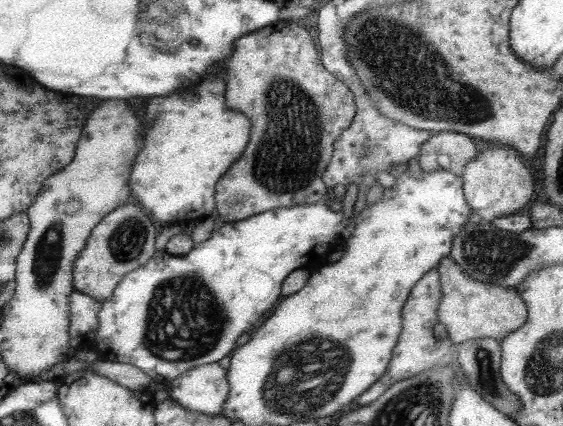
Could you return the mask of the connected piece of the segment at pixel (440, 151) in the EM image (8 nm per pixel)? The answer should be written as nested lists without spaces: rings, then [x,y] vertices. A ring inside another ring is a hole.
[[[437,132],[423,142],[418,155],[418,163],[422,171],[445,171],[462,177],[464,166],[478,155],[470,136],[453,132]],[[437,157],[447,157],[449,167],[441,168]]]

